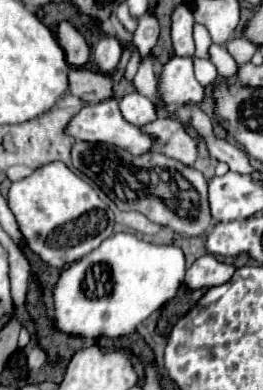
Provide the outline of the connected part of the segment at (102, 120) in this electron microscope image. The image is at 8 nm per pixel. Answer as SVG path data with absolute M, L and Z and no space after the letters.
M124 48L120 62L113 75L113 95L107 97L107 99L103 99L103 101L99 101L99 103L95 103L95 105L85 105L79 113L75 113L73 119L69 121L67 129L65 129L65 133L67 133L69 137L73 137L73 139L77 139L77 141L89 141L89 143L97 143L97 141L115 143L115 145L119 145L119 147L131 151L133 155L141 155L141 153L145 153L145 151L151 149L151 143L153 143L151 137L149 137L149 135L143 135L139 127L127 123L127 121L121 117L121 111L119 111L119 107L117 107L117 97L123 95L125 92L120 81L126 71L126 66L129 58L132 56L132 52L131 49Z

